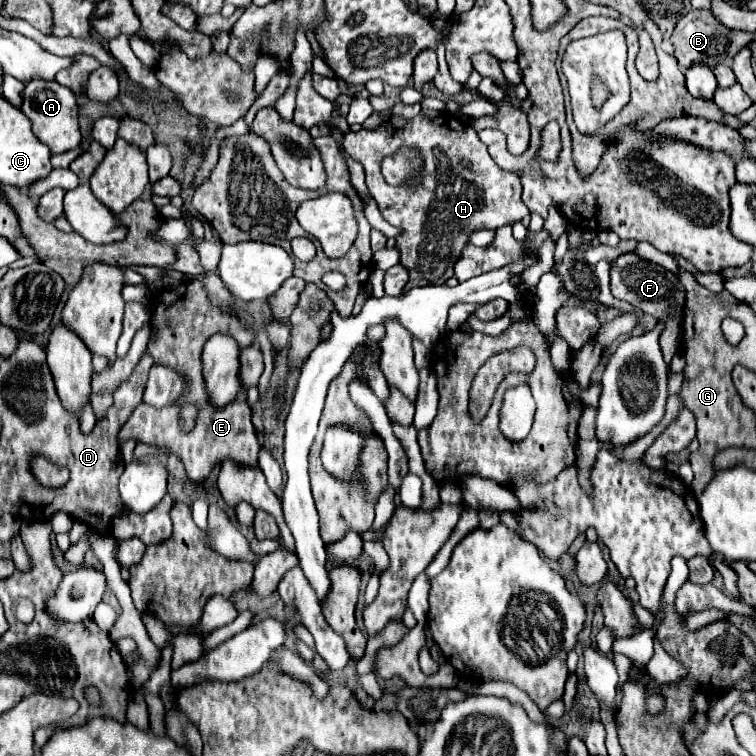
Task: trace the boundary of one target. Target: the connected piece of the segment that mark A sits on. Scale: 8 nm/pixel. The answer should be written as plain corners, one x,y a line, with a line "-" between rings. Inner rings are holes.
32,79
26,83
24,89
24,101
20,111
32,121
34,135
50,147
52,153
64,153
80,145
80,129
78,129
78,115
76,115
76,101
74,93
56,83
56,81
46,81
46,79

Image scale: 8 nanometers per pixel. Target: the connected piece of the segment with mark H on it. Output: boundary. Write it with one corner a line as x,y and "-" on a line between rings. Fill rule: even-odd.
442,113
434,119
416,115
412,121
390,117
376,131
360,129
358,133
346,133
342,145
350,157
364,165
366,185
378,203
382,217
390,225
404,231
398,237
398,247
400,261
408,269
410,281
402,293
412,287
446,283
454,273
454,263
466,247
468,233
478,229
498,229
500,225
516,223
528,215
528,207
520,197
522,185
518,175
500,169
488,155
488,149
484,149
484,143
478,139
476,131
468,123
448,113
-
402,147
418,149
422,153
420,185
394,187
383,180
382,159
-
460,157
472,161
472,169
476,169
476,173
460,169

